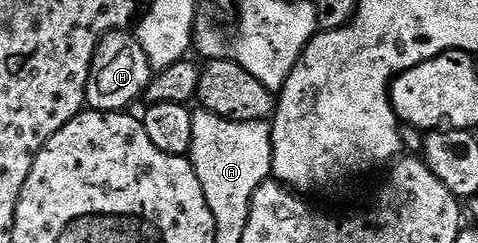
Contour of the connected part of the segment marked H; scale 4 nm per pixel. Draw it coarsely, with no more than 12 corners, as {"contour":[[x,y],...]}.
{"contour":[[130,30],[100,39],[86,106],[131,109],[153,69]]}

